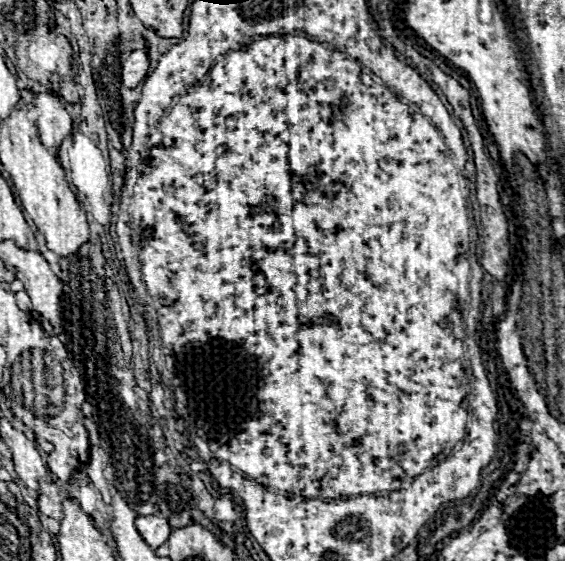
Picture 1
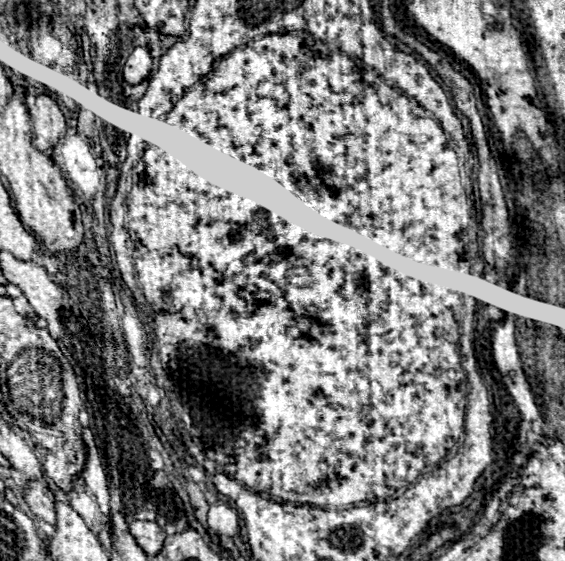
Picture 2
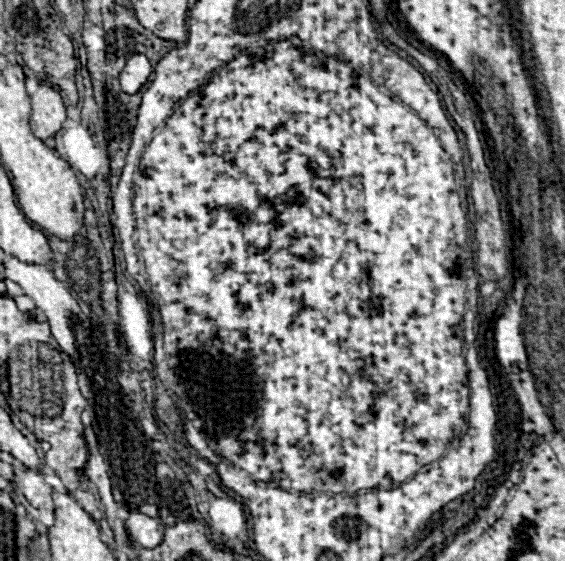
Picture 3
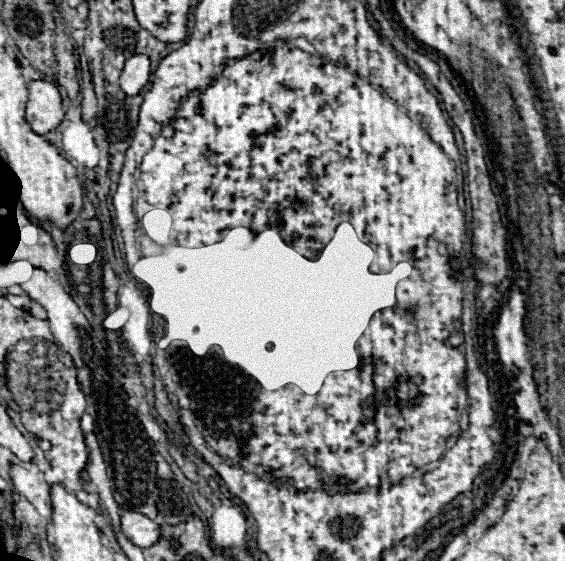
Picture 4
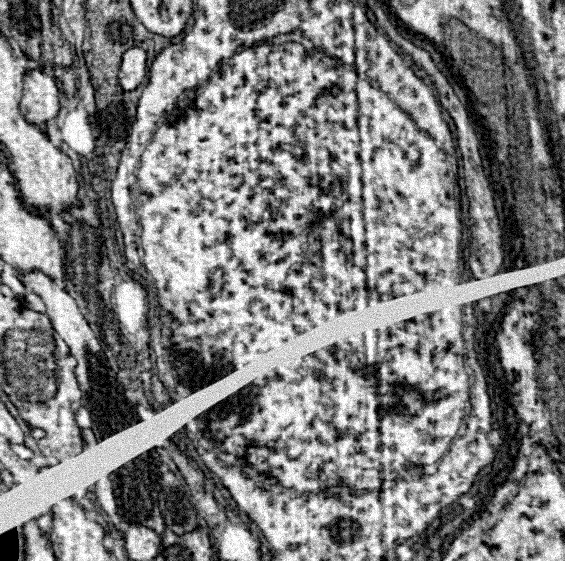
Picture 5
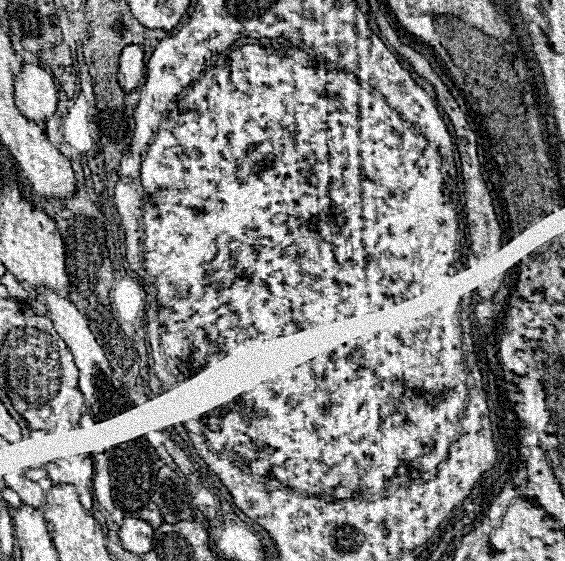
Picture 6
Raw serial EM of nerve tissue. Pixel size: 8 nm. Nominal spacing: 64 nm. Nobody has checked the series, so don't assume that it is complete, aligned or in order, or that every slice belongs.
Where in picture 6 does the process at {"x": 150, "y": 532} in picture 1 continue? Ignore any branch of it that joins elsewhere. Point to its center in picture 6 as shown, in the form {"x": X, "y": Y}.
{"x": 136, "y": 537}

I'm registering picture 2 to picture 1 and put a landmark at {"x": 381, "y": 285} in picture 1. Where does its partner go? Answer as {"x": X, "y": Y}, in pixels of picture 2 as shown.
{"x": 378, "y": 292}

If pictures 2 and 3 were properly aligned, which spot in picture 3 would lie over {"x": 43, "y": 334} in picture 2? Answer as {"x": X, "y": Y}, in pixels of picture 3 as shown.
{"x": 44, "y": 331}

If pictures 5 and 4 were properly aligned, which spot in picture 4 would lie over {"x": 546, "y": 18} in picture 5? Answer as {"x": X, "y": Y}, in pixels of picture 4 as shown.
{"x": 552, "y": 32}

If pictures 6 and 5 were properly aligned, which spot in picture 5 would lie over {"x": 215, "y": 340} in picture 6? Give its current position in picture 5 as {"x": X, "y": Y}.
{"x": 221, "y": 352}

